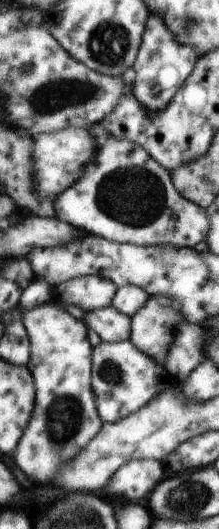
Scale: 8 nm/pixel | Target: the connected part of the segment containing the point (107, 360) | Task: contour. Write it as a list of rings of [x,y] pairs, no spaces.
[[[128,339],[116,343],[101,341],[92,350],[91,388],[103,424],[113,424],[131,416],[166,389],[170,389],[174,383],[163,365],[137,350]]]

